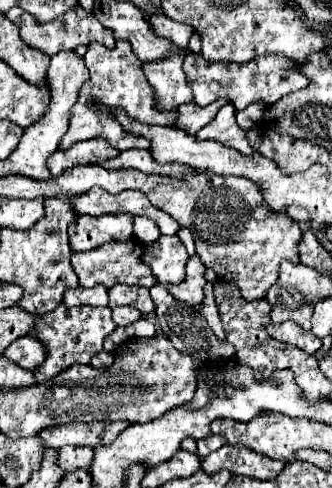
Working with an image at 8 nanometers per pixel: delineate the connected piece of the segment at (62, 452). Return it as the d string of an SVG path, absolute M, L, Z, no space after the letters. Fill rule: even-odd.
M64 446L58 450L58 466L64 468L66 472L74 472L74 470L90 470L90 464L92 464L92 456L94 456L94 450L84 446Z

